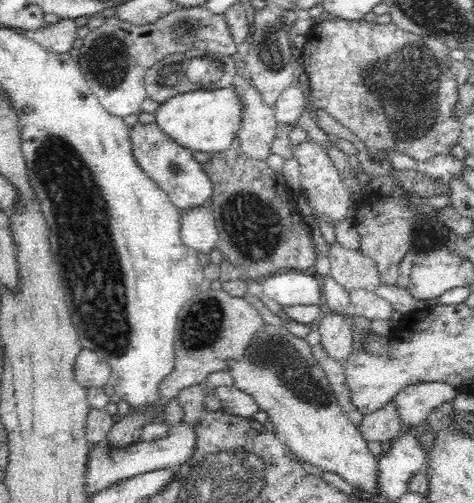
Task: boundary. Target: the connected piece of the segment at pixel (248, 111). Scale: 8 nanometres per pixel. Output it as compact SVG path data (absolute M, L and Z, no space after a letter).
M249 81L246 91L238 94L243 104L241 127L236 134L246 155L258 162L265 162L271 155L278 121L272 107L269 107L261 94Z

